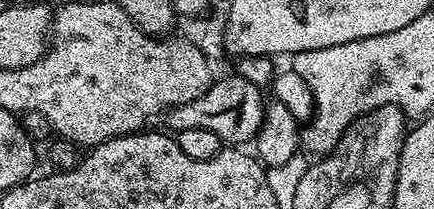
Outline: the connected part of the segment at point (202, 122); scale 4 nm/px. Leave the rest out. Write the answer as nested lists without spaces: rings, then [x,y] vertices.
[[[230,73],[226,79],[214,78],[208,89],[199,97],[195,97],[195,101],[172,107],[165,112],[164,126],[173,133],[183,129],[211,129],[211,133],[215,133],[215,137],[219,137],[222,144],[245,145],[245,142],[248,144],[255,140],[260,133],[267,104],[265,99],[261,100],[261,95],[262,88],[251,85],[251,81],[239,74]]]

